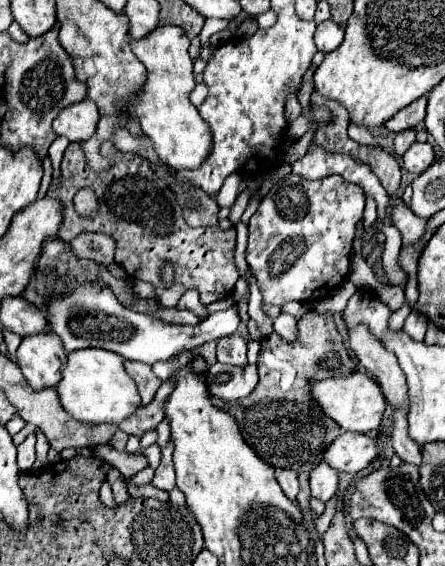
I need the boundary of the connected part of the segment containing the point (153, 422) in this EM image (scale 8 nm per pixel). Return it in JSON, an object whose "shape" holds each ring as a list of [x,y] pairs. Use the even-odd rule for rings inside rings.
{"shape":[[[171,380],[162,383],[154,397],[154,403],[150,407],[140,407],[138,413],[134,413],[134,417],[128,417],[120,425],[120,429],[138,437],[142,437],[148,429],[156,429],[158,423],[164,419],[164,404],[173,389],[174,383]]]}

